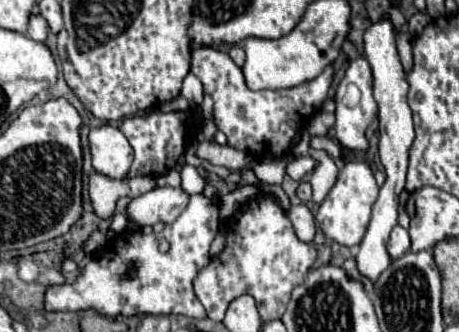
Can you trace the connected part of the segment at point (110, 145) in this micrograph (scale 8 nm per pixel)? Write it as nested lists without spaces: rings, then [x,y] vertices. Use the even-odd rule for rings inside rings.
[[[102,124],[92,128],[88,142],[94,170],[116,180],[126,176],[132,160],[132,148],[126,136],[116,126]]]

